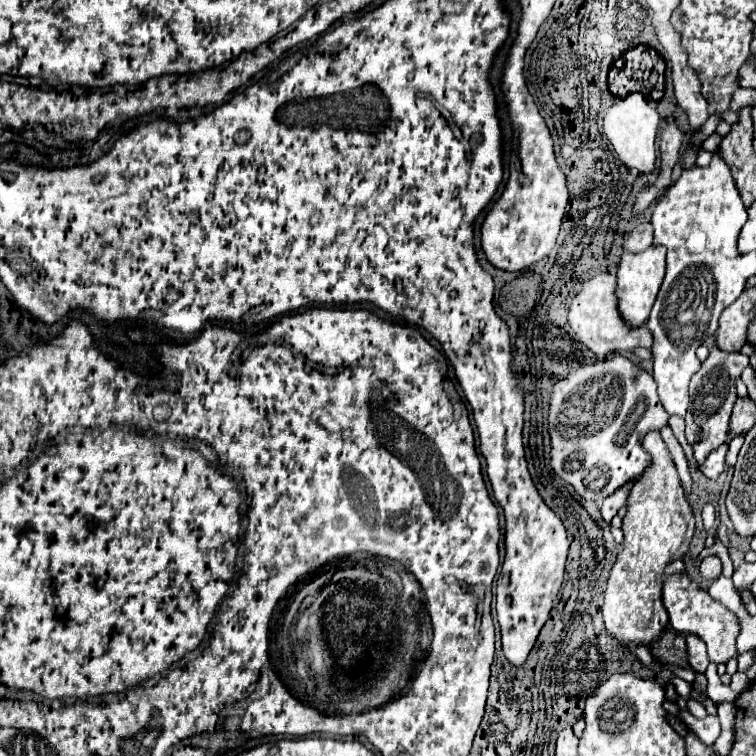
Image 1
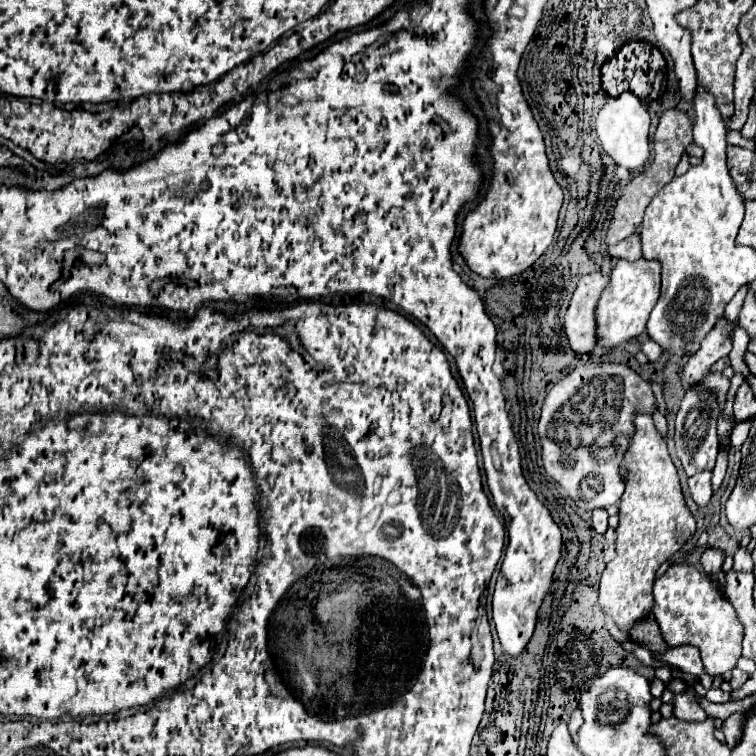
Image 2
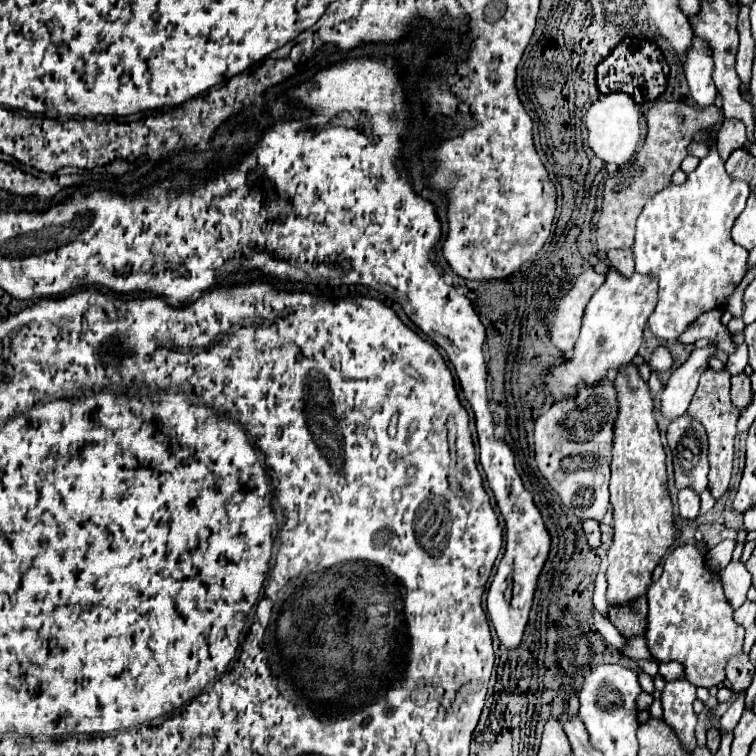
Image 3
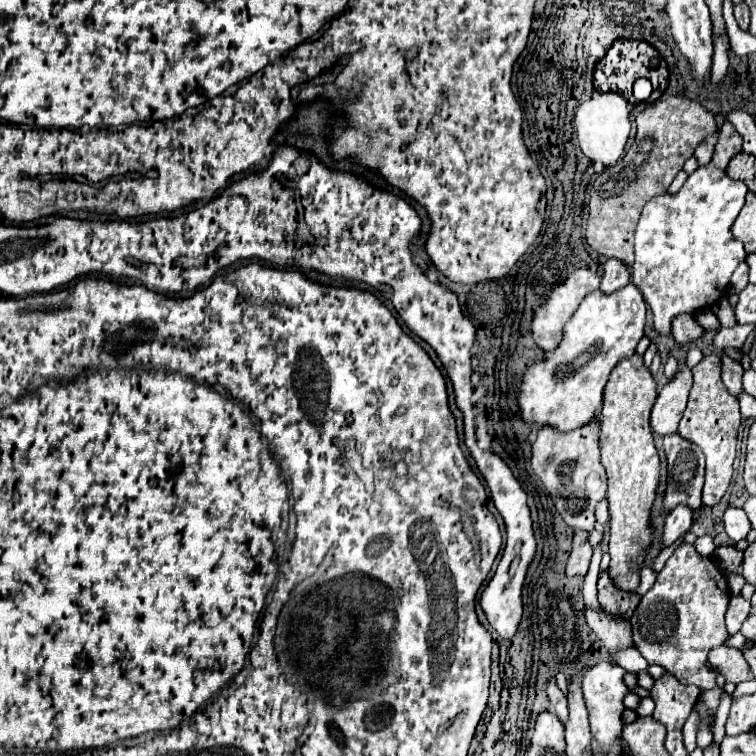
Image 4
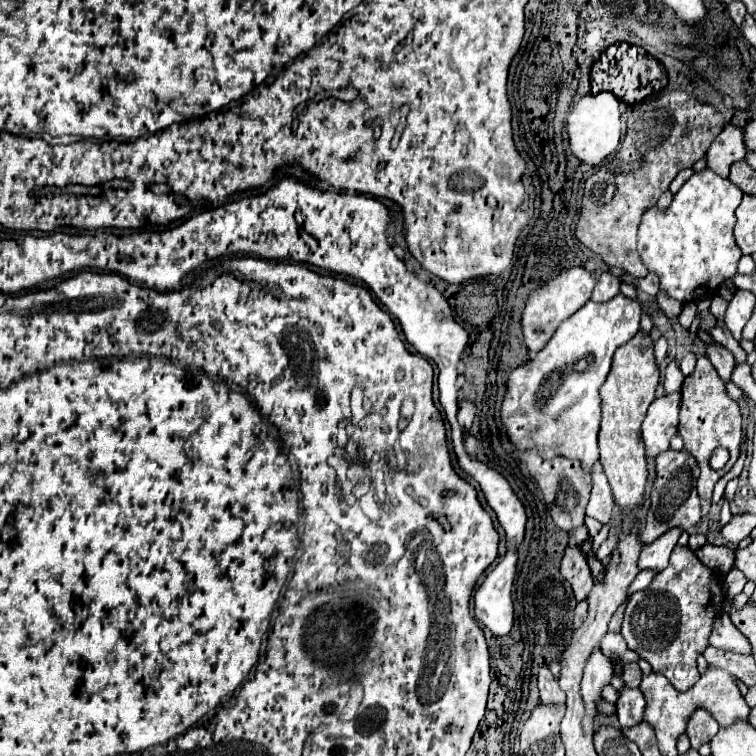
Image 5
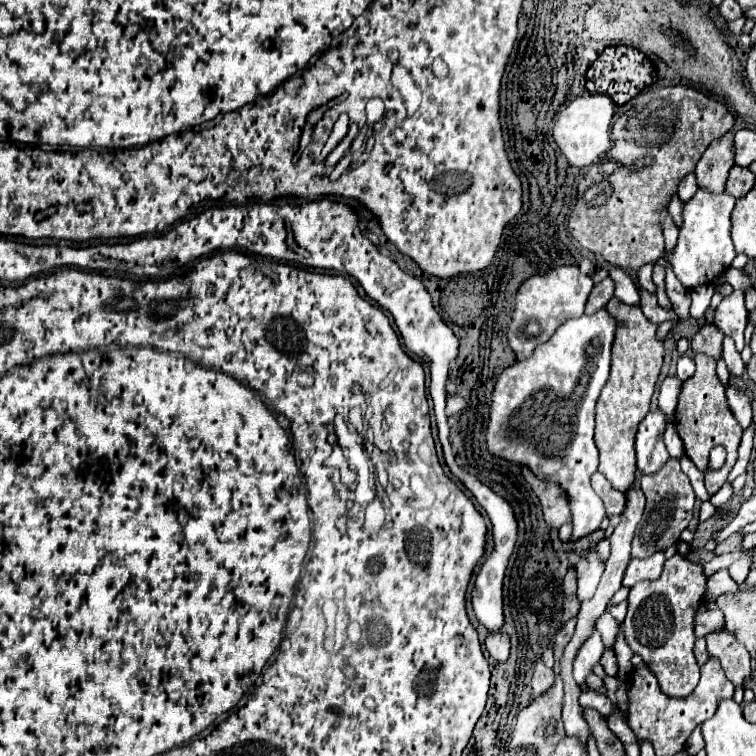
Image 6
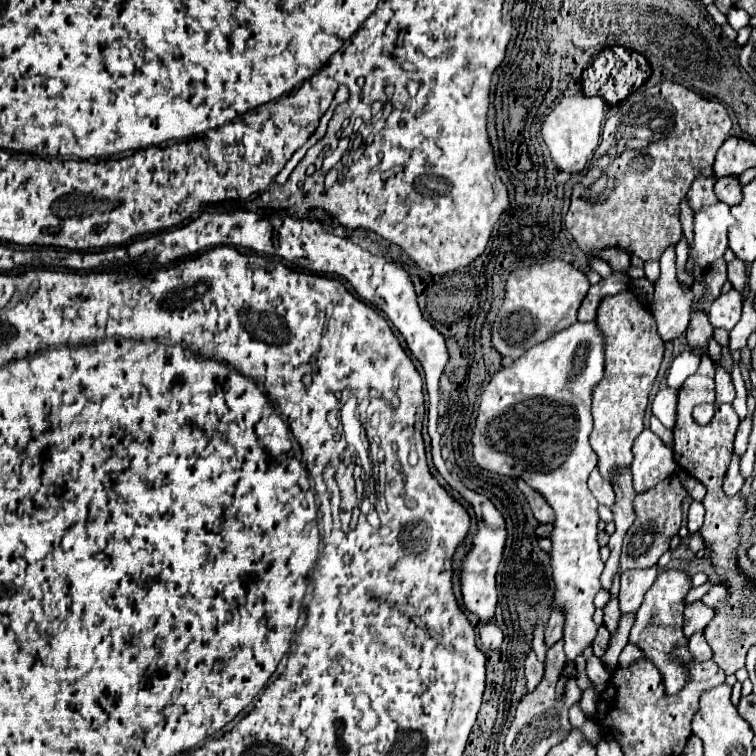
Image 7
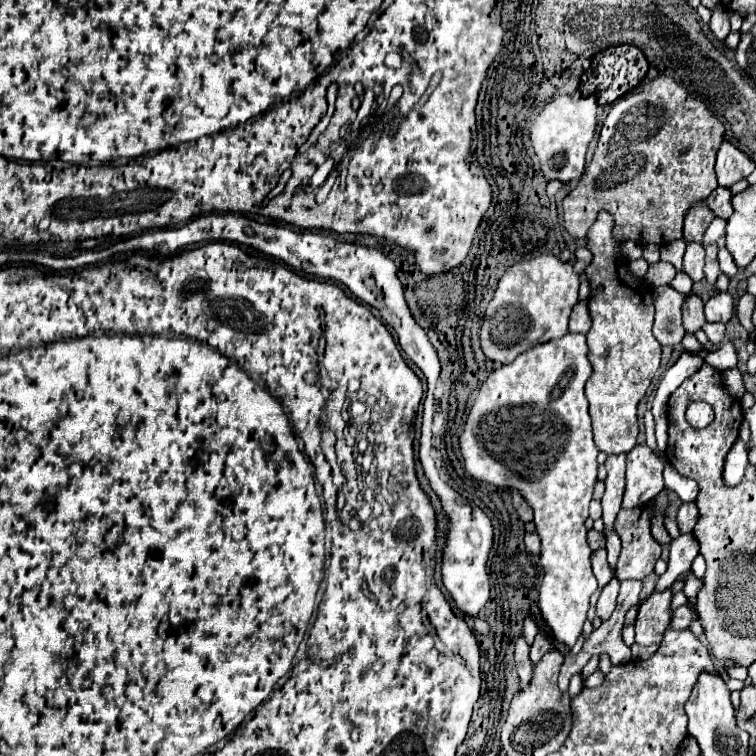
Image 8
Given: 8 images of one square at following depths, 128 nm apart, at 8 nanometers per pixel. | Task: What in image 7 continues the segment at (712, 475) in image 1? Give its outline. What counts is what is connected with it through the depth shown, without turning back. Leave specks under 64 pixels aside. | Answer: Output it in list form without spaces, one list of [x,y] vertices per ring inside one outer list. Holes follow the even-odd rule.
[[[658,566],[646,568],[646,570],[626,570],[620,574],[620,610],[624,612],[636,612],[636,608],[642,604],[644,594],[650,590],[658,574]]]

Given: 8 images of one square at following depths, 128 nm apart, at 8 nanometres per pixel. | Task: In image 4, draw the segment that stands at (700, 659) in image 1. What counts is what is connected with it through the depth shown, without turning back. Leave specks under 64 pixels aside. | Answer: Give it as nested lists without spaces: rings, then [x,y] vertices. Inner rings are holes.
[[[586,608],[586,622],[594,630],[594,634],[602,640],[602,644],[610,650],[624,650],[632,648],[632,628],[628,620],[614,618],[606,612],[596,612],[592,608]]]

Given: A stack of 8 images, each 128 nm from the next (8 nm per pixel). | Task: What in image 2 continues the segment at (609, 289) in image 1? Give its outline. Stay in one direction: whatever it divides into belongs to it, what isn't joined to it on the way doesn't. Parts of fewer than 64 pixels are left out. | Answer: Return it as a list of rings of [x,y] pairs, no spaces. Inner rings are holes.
[[[592,272],[580,278],[572,294],[568,312],[564,316],[564,330],[574,352],[590,354],[598,346],[596,304],[598,304],[600,292],[608,282],[610,278],[604,276],[602,272]],[[642,338],[640,340],[640,350],[648,356],[648,360],[650,362],[654,362],[654,360],[658,360],[660,358],[660,346],[654,342],[654,340],[650,340],[650,338]]]

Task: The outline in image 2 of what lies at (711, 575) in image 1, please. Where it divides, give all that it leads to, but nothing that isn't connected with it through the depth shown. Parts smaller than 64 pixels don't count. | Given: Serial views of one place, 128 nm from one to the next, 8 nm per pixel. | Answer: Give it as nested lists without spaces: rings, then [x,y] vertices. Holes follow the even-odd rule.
[[[706,548],[704,554],[702,554],[702,570],[710,576],[710,574],[716,574],[720,572],[722,568],[722,560],[724,560],[724,552],[722,550],[716,550],[716,548]]]

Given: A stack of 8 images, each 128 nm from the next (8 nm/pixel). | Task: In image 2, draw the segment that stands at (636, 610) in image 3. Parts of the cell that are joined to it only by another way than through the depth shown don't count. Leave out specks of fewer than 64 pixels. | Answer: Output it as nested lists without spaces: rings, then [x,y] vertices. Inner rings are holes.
[[[648,616],[644,622],[640,622],[638,626],[634,626],[630,630],[632,640],[636,640],[638,644],[646,646],[652,654],[664,654],[670,646],[666,644],[666,640],[660,634],[660,628],[656,624],[656,620],[652,620],[652,616]]]

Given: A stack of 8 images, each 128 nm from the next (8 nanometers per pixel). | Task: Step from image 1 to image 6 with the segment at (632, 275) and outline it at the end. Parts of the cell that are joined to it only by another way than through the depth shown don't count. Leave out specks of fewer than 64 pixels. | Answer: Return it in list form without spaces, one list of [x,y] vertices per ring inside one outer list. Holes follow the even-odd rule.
[[[608,308],[566,320],[548,342],[540,344],[530,358],[506,368],[494,384],[486,446],[494,456],[506,458],[520,466],[528,466],[536,476],[562,484],[572,506],[572,540],[598,530],[602,518],[606,516],[602,500],[590,486],[590,476],[598,468],[598,448],[594,444],[594,408],[600,390],[608,380],[610,348],[614,344],[618,326],[620,322],[608,312]]]

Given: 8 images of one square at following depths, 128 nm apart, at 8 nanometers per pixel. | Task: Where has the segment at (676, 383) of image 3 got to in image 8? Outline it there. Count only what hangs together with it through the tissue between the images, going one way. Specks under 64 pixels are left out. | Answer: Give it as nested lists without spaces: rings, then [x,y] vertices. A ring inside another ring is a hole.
[[[638,444],[626,454],[626,492],[622,508],[634,508],[656,496],[664,488],[662,470],[668,464],[666,456],[658,456],[646,444]]]

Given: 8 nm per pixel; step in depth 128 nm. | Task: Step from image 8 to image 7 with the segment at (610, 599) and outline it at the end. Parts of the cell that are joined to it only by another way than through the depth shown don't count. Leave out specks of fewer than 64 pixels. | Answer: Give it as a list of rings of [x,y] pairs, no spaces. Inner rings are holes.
[[[618,582],[612,586],[610,594],[614,596],[608,606],[604,608],[604,626],[608,628],[608,632],[614,636],[618,630],[618,620],[620,620],[620,606],[618,606]]]

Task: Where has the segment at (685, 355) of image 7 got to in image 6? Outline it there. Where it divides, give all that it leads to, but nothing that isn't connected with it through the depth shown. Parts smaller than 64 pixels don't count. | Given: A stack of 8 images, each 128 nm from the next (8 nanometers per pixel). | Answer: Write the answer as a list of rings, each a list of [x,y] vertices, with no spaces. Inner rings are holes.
[[[682,356],[680,360],[678,360],[678,366],[676,366],[676,376],[680,378],[680,380],[686,380],[686,378],[690,378],[694,374],[694,360],[690,358],[690,356]]]

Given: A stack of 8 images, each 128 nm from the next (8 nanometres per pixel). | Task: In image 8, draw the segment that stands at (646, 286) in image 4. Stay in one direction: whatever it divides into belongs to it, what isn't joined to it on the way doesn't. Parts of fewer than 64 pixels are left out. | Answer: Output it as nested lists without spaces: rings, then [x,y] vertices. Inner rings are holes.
[[[714,218],[710,222],[710,226],[706,228],[704,232],[704,238],[702,238],[702,246],[710,246],[710,244],[716,244],[718,238],[722,238],[726,234],[726,220],[724,218]]]

